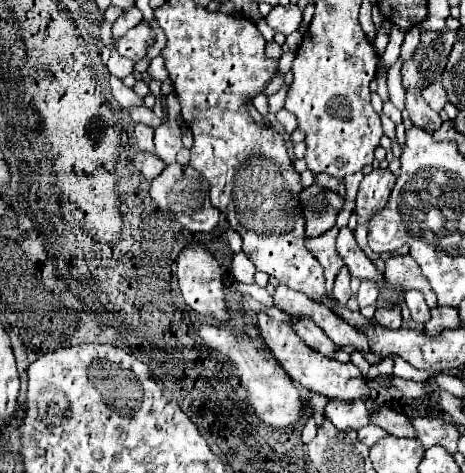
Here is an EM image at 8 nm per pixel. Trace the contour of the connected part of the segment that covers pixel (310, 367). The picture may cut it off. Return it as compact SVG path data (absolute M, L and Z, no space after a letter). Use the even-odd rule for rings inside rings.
M258 314L256 326L260 328L266 348L274 354L274 358L282 364L286 374L290 374L290 378L296 384L308 388L310 392L318 392L330 400L350 402L350 400L358 400L358 398L368 398L368 394L370 394L368 380L360 374L360 370L352 362L342 364L334 358L326 358L324 354L314 352L310 346L306 346L306 342L302 342L302 338L298 338L298 334L294 332L294 328L290 324L276 322L266 314Z

